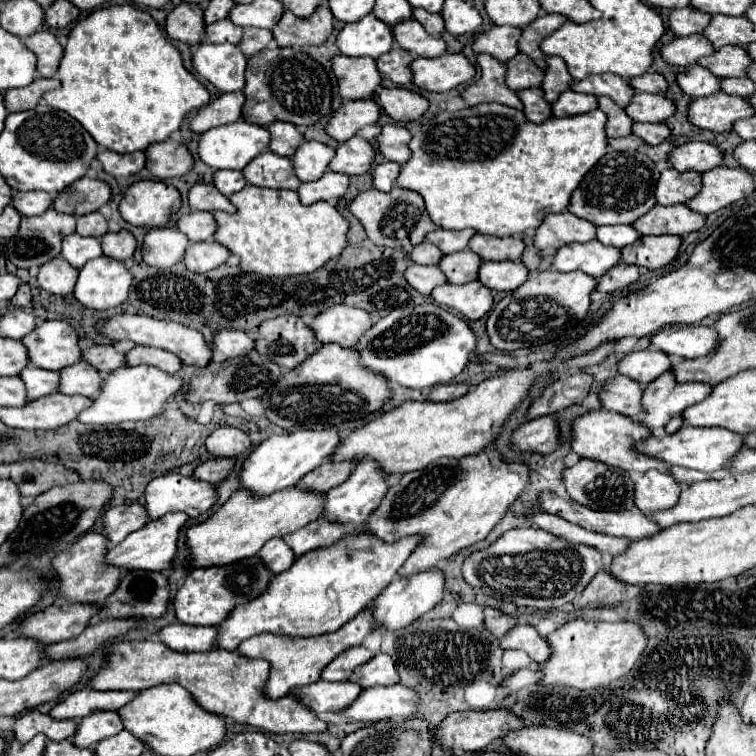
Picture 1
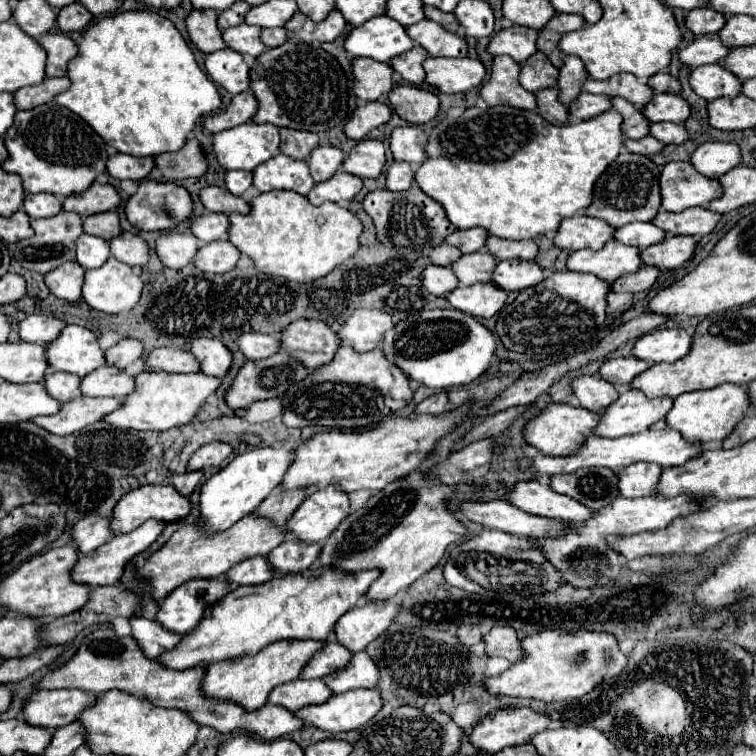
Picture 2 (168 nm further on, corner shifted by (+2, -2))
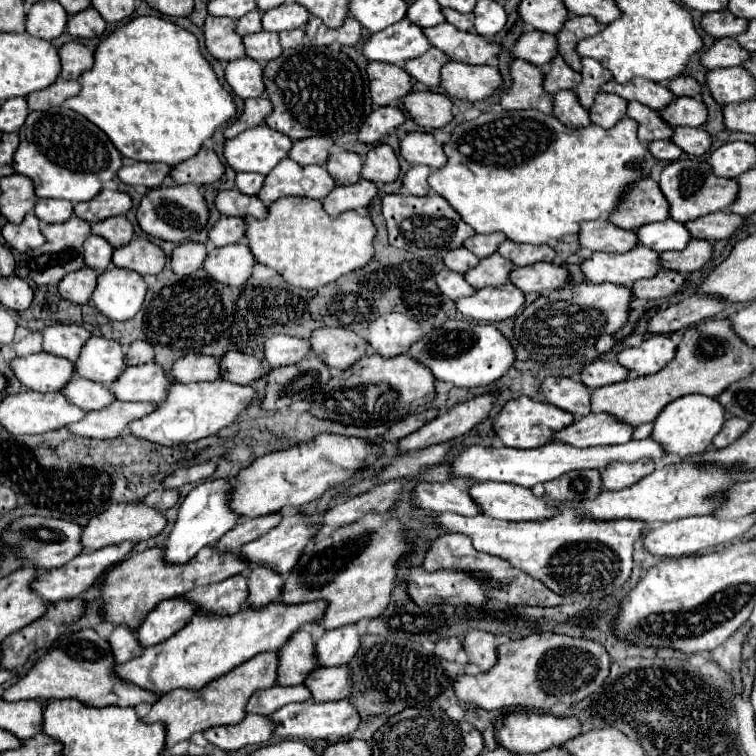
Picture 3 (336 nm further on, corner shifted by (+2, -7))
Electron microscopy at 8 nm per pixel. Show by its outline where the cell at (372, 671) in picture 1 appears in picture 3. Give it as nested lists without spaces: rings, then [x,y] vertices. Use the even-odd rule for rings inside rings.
[[[323,667],[313,671],[305,685],[315,701],[339,701],[351,693],[351,667]]]

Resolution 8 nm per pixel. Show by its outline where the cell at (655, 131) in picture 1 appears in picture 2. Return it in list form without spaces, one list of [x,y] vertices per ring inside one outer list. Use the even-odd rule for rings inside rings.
[[[671,122],[651,124],[651,136],[659,138],[665,144],[685,144],[689,140],[687,128],[683,124],[671,124]]]

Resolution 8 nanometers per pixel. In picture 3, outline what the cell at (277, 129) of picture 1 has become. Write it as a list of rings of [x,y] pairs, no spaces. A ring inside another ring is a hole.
[[[311,137],[311,139],[301,139],[301,141],[297,139],[291,145],[289,157],[299,165],[325,163],[331,145],[333,145],[331,137]]]

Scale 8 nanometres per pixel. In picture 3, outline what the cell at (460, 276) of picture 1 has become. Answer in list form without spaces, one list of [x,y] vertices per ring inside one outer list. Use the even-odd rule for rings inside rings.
[[[493,253],[491,257],[481,259],[475,267],[471,267],[471,271],[467,271],[463,277],[467,279],[467,283],[475,289],[483,289],[483,287],[499,287],[503,283],[507,283],[509,271],[513,269],[513,263],[505,257],[501,257],[499,253]]]

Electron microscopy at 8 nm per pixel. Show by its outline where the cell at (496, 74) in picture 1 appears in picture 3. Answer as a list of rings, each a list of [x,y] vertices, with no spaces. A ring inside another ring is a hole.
[[[515,59],[509,67],[511,87],[503,89],[499,95],[499,103],[503,109],[537,109],[543,113],[551,113],[553,97],[543,91],[543,73],[535,65]]]

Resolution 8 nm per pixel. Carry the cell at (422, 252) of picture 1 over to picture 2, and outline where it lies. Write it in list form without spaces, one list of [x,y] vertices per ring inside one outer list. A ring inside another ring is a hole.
[[[441,244],[437,248],[433,248],[431,252],[431,262],[437,266],[451,266],[453,262],[457,262],[463,256],[463,252],[451,244]]]

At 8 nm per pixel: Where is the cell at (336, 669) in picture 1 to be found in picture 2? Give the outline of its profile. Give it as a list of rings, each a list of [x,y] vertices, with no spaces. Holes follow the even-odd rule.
[[[327,642],[319,652],[311,656],[311,660],[303,666],[299,678],[323,678],[347,666],[351,652],[337,642]]]

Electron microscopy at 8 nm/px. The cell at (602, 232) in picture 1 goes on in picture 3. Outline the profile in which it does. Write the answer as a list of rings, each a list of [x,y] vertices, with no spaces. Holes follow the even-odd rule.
[[[671,217],[659,223],[647,223],[635,231],[637,241],[653,251],[681,251],[689,243],[691,235],[683,223],[673,221]]]

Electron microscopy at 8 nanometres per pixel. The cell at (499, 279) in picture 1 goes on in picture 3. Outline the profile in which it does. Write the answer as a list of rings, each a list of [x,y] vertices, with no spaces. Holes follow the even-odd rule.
[[[533,263],[527,267],[513,267],[509,281],[519,287],[523,293],[547,293],[551,289],[567,285],[565,267],[557,267],[553,263]]]

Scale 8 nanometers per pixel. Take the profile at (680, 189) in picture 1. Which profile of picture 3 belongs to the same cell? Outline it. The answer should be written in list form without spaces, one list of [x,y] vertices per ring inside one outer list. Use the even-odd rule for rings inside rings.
[[[695,159],[669,163],[661,173],[659,187],[661,187],[663,195],[665,195],[665,199],[669,201],[671,219],[675,219],[679,223],[685,223],[689,219],[697,219],[697,217],[713,213],[713,211],[723,211],[737,197],[735,179],[719,179],[719,177],[715,177],[711,173],[707,161],[695,161]]]

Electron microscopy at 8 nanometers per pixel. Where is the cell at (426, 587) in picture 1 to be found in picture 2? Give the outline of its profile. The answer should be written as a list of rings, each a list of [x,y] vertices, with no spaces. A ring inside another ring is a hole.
[[[363,602],[349,612],[345,612],[335,628],[335,640],[345,646],[349,652],[363,650],[369,642],[373,642],[379,634],[387,630],[393,622],[395,614],[399,614],[399,602]]]

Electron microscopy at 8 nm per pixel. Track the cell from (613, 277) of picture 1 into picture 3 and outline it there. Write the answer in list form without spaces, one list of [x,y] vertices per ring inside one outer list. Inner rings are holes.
[[[661,269],[655,277],[651,279],[639,279],[639,283],[633,285],[633,295],[635,297],[645,297],[645,299],[661,299],[677,293],[677,289],[683,283],[683,275],[677,271],[667,271]]]

